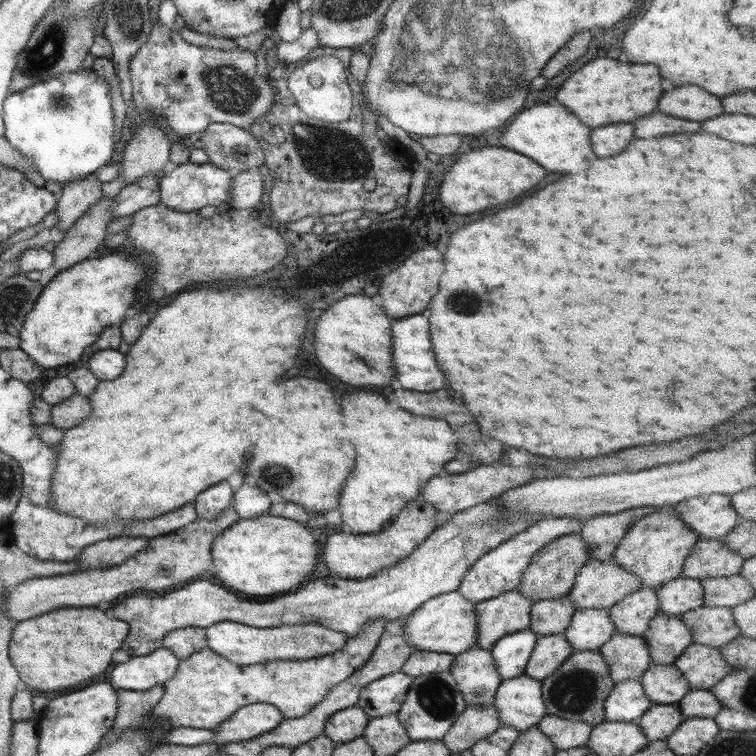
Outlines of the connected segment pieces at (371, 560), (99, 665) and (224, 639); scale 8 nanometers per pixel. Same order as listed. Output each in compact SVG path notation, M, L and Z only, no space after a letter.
M415 498L399 511L394 521L379 532L369 534L331 534L323 546L323 562L329 572L339 574L342 579L364 579L377 573L383 567L391 566L407 557L431 531L438 526L436 518L440 515L431 504L422 498Z
M59 608L25 622L16 622L8 656L23 684L41 692L55 692L101 674L109 666L113 650L121 646L125 636L125 622L111 620L95 608Z
M215 622L204 628L206 646L228 662L238 665L254 665L271 660L295 660L319 658L334 653L345 644L343 633L315 623L299 623L278 627L255 628L237 622Z

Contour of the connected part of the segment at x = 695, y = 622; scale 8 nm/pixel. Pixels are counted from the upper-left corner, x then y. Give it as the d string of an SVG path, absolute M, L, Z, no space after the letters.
M705 607L684 612L679 616L683 625L691 631L691 642L700 645L723 647L733 638L740 636L731 609L725 607Z

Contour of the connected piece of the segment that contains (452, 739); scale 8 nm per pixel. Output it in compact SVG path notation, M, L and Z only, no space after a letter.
M466 705L440 741L449 754L459 754L495 732L499 726L497 709L493 705Z

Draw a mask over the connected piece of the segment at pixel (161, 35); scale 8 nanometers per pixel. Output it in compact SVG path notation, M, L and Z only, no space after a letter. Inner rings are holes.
M156 21L156 24L150 28L150 36L146 40L145 43L139 47L137 53L131 57L130 62L128 63L128 72L129 72L129 80L131 80L132 86L132 104L135 108L139 108L143 114L153 114L151 118L155 118L155 120L159 120L163 126L167 126L173 134L177 134L177 136L187 136L189 134L201 134L206 128L208 124L211 123L219 123L219 124L231 124L233 126L237 126L239 128L246 129L247 126L253 124L254 120L257 117L263 115L265 111L269 110L271 107L271 103L273 103L273 86L271 86L271 78L267 77L267 74L261 76L255 72L255 55L248 50L243 50L236 46L235 48L231 48L231 50L217 50L209 47L196 47L190 44L187 44L177 32L174 32L171 29L165 27L165 25ZM167 79L171 79L171 81L181 81L185 85L185 96L183 98L179 98L179 100L171 100L169 95L167 94L167 90L165 90L165 82Z

